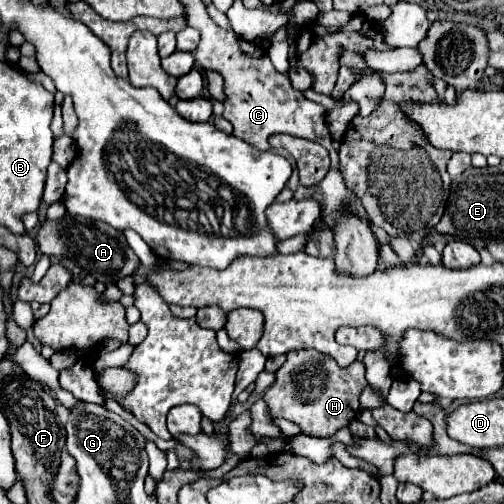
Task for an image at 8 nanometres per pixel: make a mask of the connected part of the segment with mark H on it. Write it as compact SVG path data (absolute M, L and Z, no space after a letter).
M294 349L286 353L284 365L276 371L276 381L264 393L264 401L268 403L272 417L284 417L290 423L302 429L302 435L308 437L332 437L340 427L346 427L360 411L360 393L368 387L366 369L362 361L354 361L348 367L340 367L330 355L324 355L316 349Z

